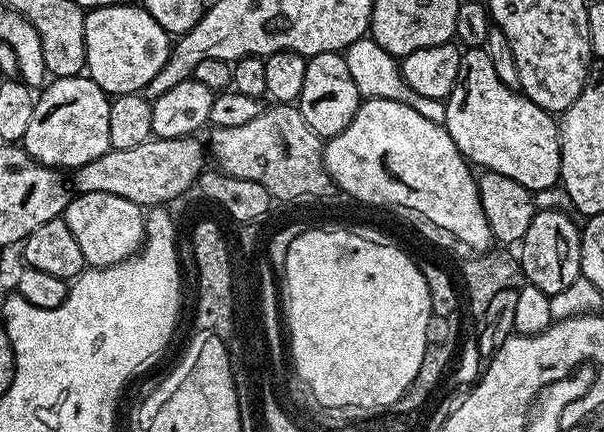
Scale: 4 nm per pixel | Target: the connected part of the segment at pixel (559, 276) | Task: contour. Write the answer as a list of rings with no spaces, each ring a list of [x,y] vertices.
[[[537,209],[535,216],[530,220],[530,228],[526,228],[526,236],[520,239],[518,243],[518,259],[520,262],[520,266],[524,272],[524,276],[527,282],[527,285],[533,286],[534,288],[542,288],[542,292],[546,292],[549,296],[557,294],[558,292],[562,292],[566,288],[570,288],[570,284],[574,284],[574,280],[578,280],[582,277],[580,272],[580,231],[581,227],[576,226],[577,219],[573,217],[571,213],[565,212],[563,210],[541,210]]]

